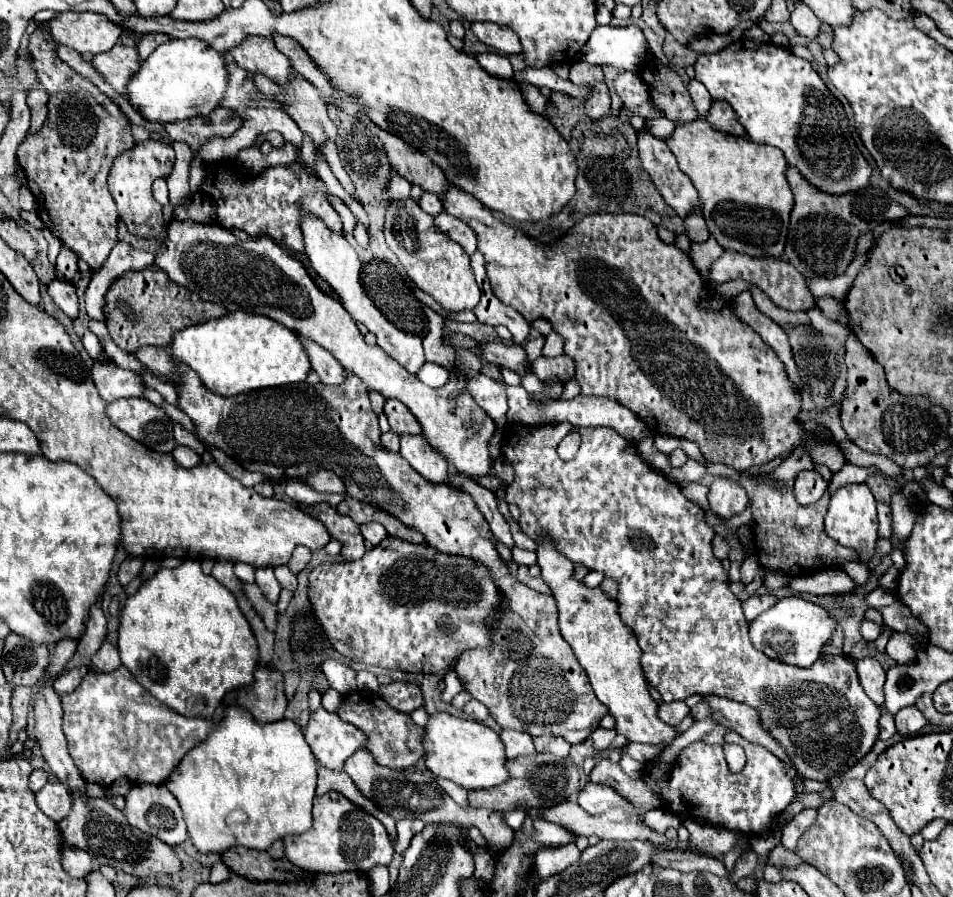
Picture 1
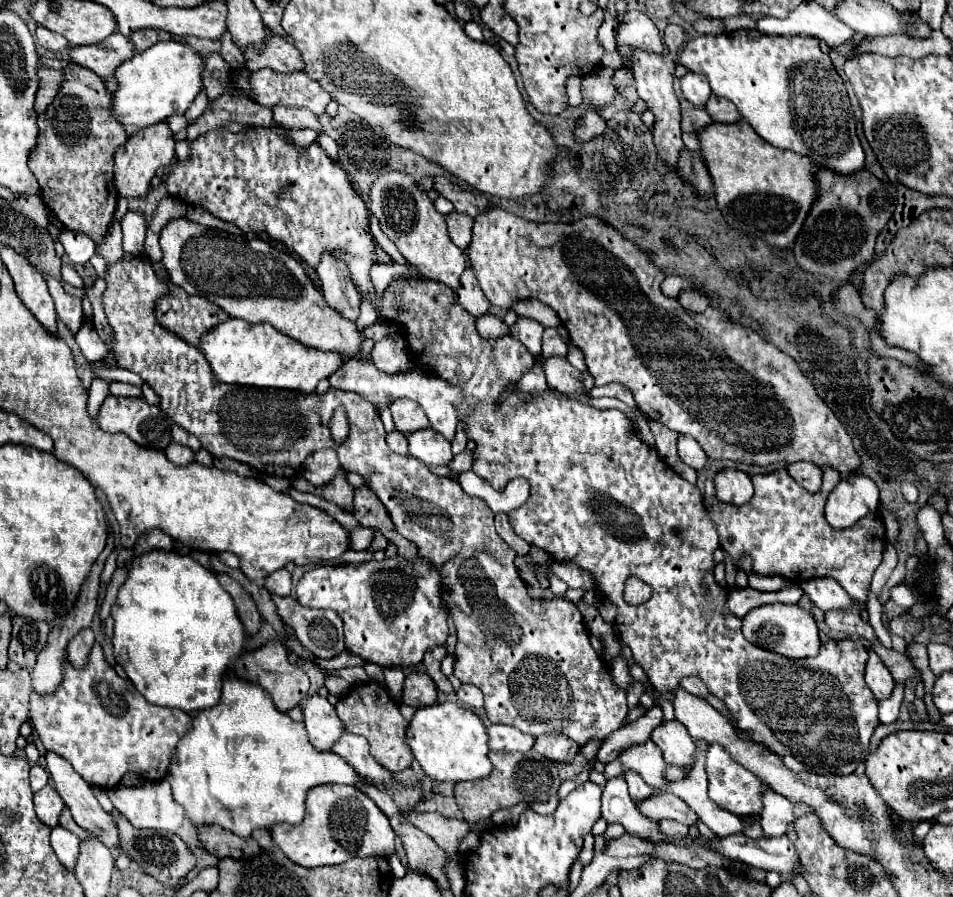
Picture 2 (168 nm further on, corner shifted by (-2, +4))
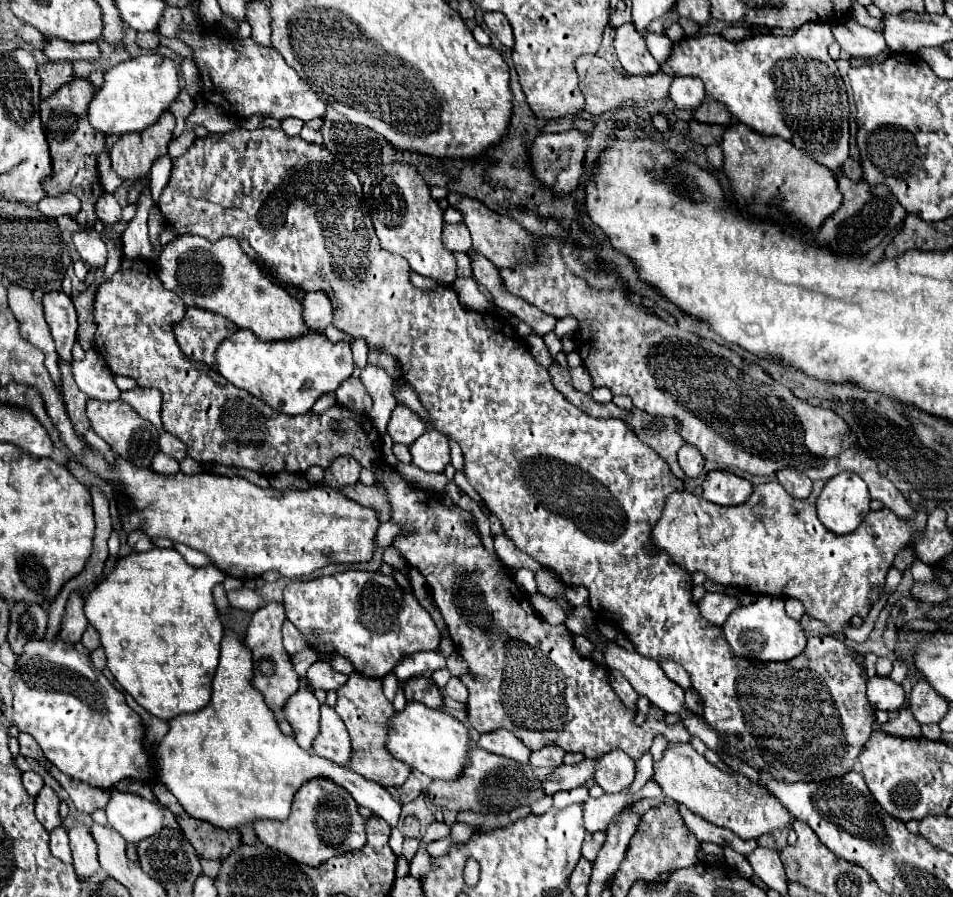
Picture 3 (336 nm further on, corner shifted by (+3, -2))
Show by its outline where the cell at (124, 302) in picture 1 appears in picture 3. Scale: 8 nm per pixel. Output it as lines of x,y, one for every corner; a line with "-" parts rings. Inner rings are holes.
189,307
187,317
175,327
175,337
181,351
189,359
201,361
215,369
217,367
215,351
219,343
231,337
235,331
237,325
227,321
225,317
219,317
211,311

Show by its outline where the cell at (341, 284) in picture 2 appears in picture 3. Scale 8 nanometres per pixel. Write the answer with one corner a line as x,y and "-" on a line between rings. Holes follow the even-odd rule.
307,293
301,305
303,321
311,331
323,331
327,325
331,325
331,303
325,293

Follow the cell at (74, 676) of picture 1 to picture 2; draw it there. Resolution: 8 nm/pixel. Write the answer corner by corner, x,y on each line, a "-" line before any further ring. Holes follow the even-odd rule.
92,629
80,631
80,635
76,635
76,639
68,645
68,663
74,669
86,667
92,647
94,647
94,633
92,633

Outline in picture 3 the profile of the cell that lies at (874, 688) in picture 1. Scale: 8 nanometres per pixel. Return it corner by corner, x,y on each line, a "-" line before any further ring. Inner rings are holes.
873,677
867,681
867,699
875,709
897,711
905,701
905,691
889,677

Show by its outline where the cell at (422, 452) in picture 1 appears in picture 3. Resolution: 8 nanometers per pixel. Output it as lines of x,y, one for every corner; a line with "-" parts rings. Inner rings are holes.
427,429
409,449
413,463
423,471
443,473
445,465
449,463
449,439
435,429

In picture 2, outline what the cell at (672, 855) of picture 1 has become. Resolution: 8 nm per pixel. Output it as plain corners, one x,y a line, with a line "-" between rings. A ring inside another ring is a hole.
624,833
622,837
608,841
604,853
612,855
612,857
630,857
630,855
634,855
634,857
652,859
654,857
654,845
650,841
644,841
640,837

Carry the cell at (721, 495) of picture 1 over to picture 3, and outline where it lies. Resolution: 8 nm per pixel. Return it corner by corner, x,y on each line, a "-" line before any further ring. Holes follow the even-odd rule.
709,471
701,487
703,497
717,505
741,505
753,493
751,481
729,471

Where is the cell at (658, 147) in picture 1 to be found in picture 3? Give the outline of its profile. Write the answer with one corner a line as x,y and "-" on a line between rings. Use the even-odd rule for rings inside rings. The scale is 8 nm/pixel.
633,23
617,27
615,51
619,63
629,75
651,75
659,71
659,63
651,57
643,35
635,29

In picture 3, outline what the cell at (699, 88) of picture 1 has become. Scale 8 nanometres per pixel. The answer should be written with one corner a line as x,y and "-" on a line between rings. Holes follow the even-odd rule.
673,77
669,97
679,109
695,109
703,103
705,89
697,77

